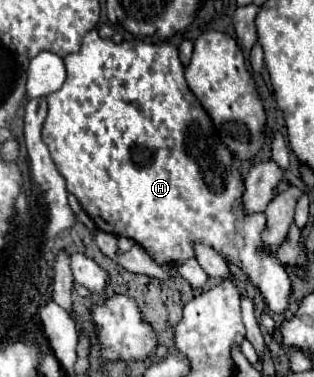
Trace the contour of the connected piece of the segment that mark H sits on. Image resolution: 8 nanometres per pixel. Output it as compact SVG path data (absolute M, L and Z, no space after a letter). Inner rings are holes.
M90 30L84 36L80 52L64 58L64 68L66 80L62 88L46 96L48 116L42 124L42 140L60 174L66 178L68 192L78 198L98 230L134 240L154 262L170 270L194 256L194 244L212 246L224 260L236 264L246 274L248 282L262 294L270 312L284 314L292 282L286 268L262 244L266 216L244 212L244 178L240 164L218 138L200 100L190 92L178 48L168 42L148 44L138 38L114 44L112 40L100 38L96 30ZM190 150L196 150L196 158ZM200 166L210 166L210 188L204 182Z

